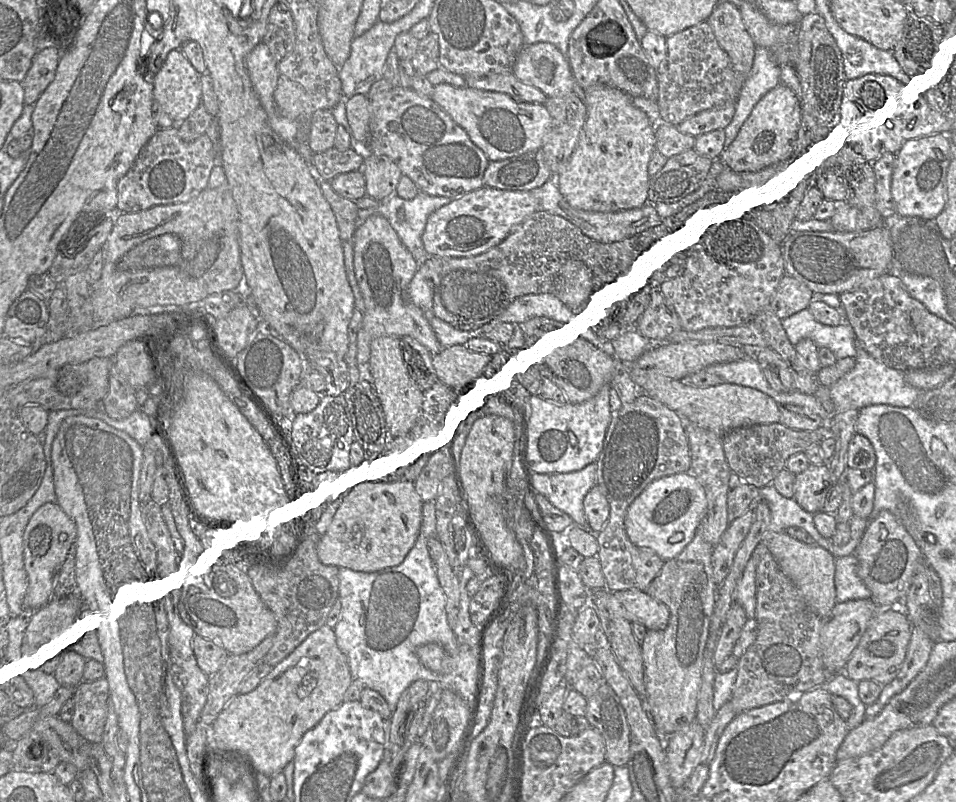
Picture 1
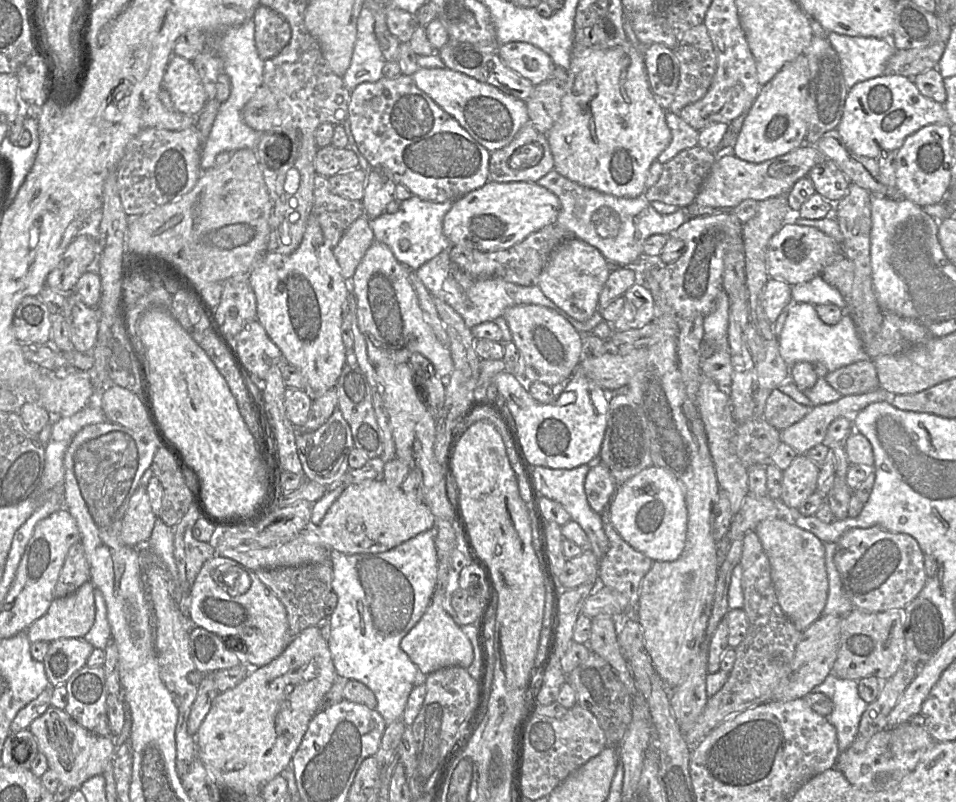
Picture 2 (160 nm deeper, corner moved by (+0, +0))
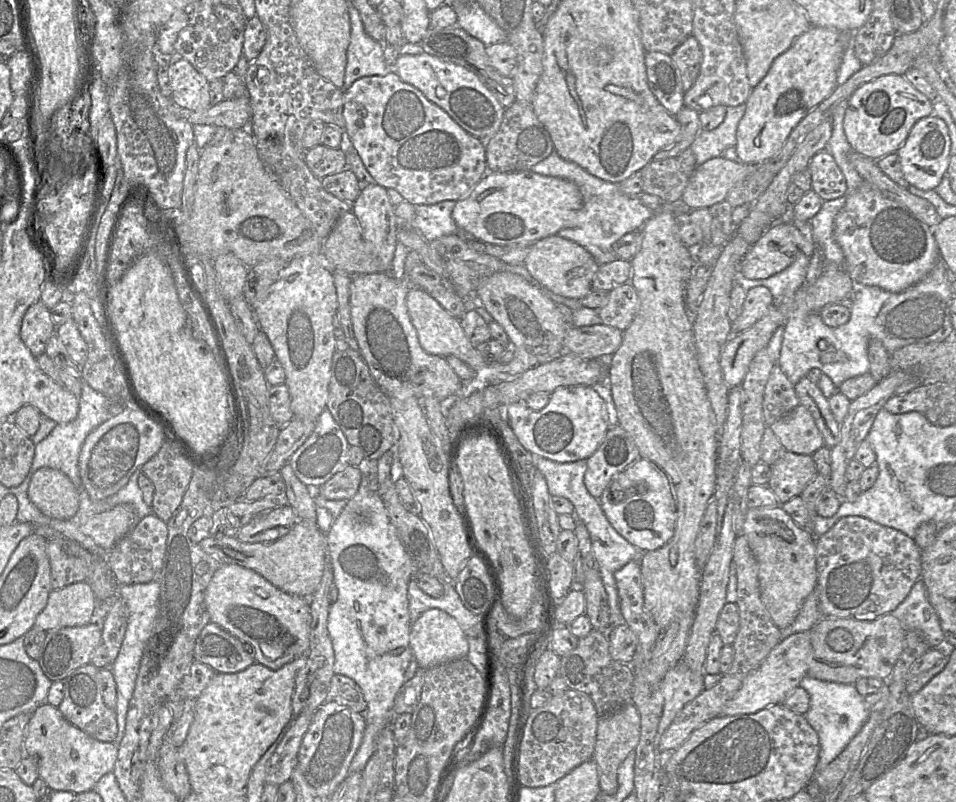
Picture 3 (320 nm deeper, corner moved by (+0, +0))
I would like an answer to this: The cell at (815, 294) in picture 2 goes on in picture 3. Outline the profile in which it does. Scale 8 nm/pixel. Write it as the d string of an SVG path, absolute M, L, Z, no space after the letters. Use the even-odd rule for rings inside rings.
M800 250L792 264L781 272L765 279L746 279L738 272L738 280L745 291L756 286L768 288L776 302L792 298L806 284L806 272L809 258Z

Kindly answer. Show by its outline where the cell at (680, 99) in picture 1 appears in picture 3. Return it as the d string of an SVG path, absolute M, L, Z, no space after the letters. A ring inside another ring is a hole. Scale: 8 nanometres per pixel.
M689 36L670 55L680 72L684 92L687 92L696 82L703 59L701 47L694 36Z

